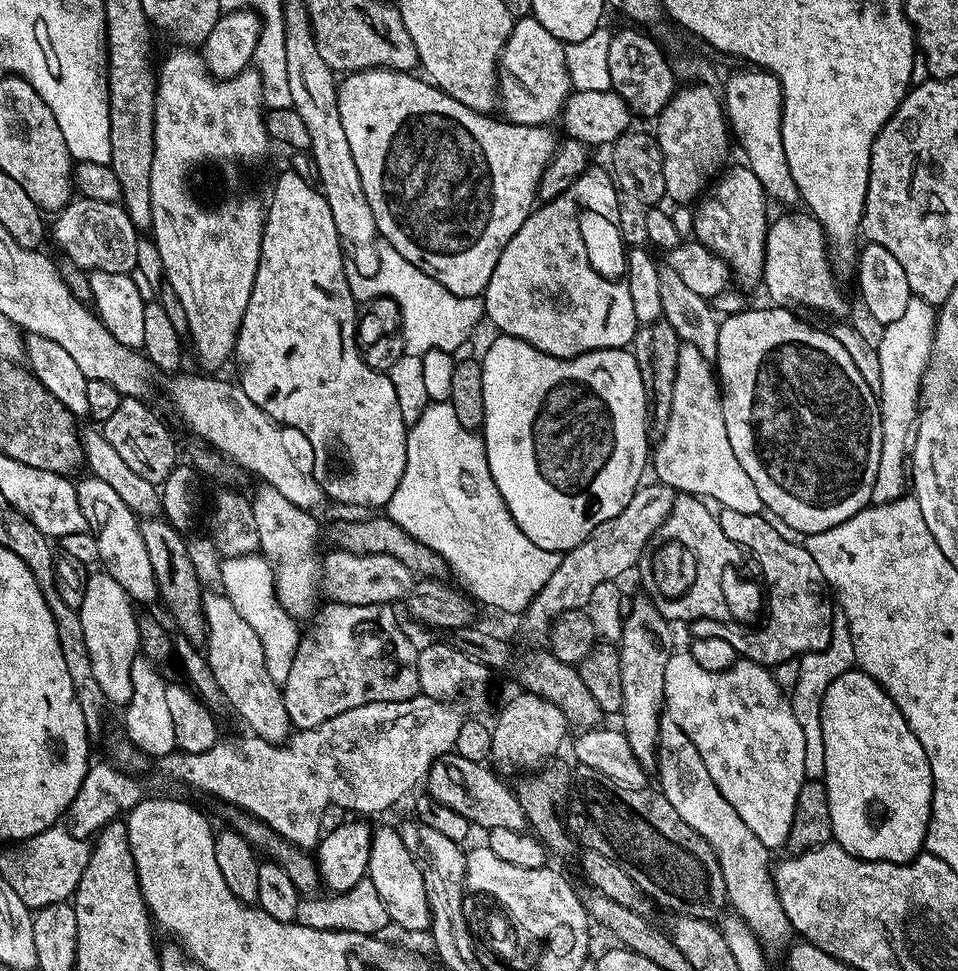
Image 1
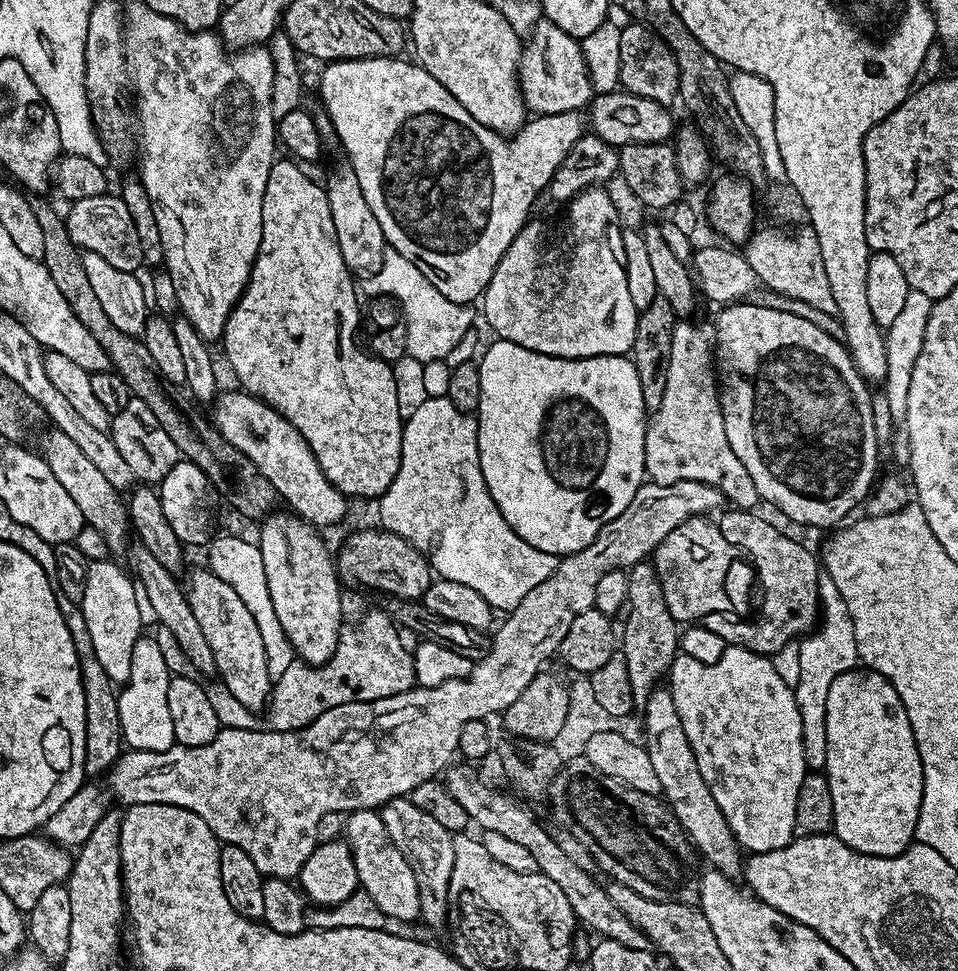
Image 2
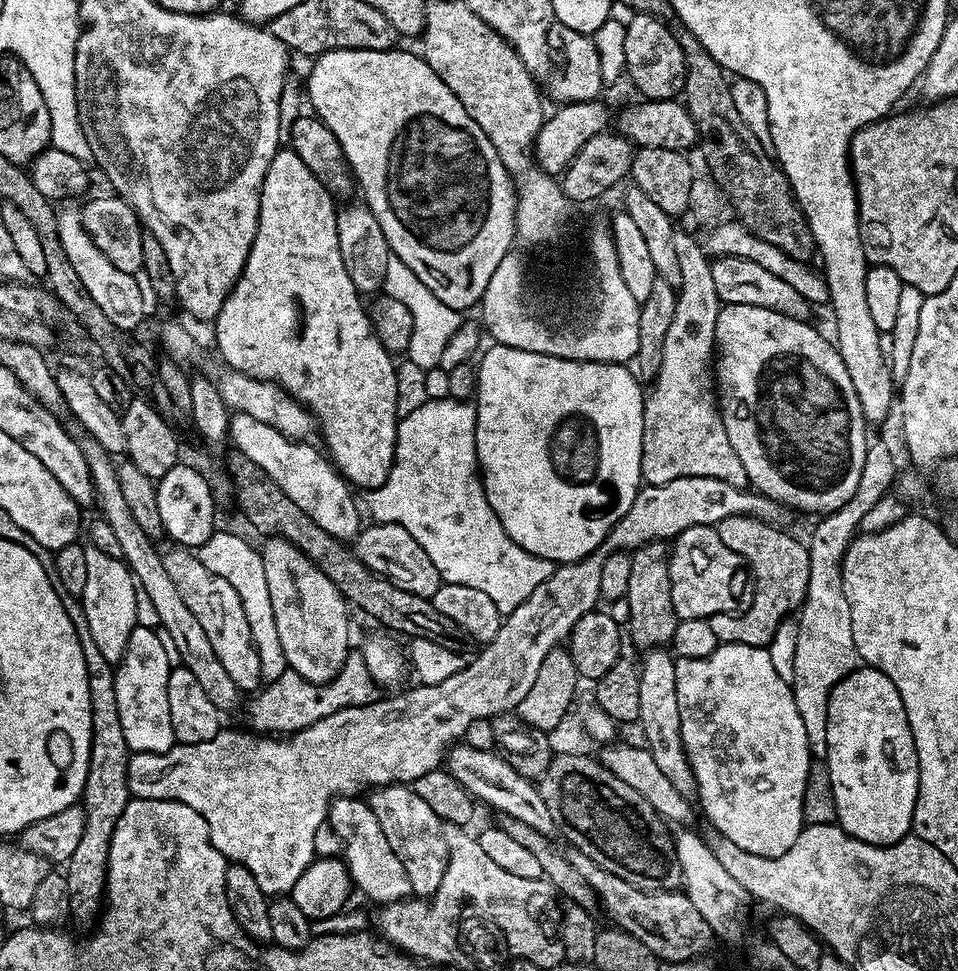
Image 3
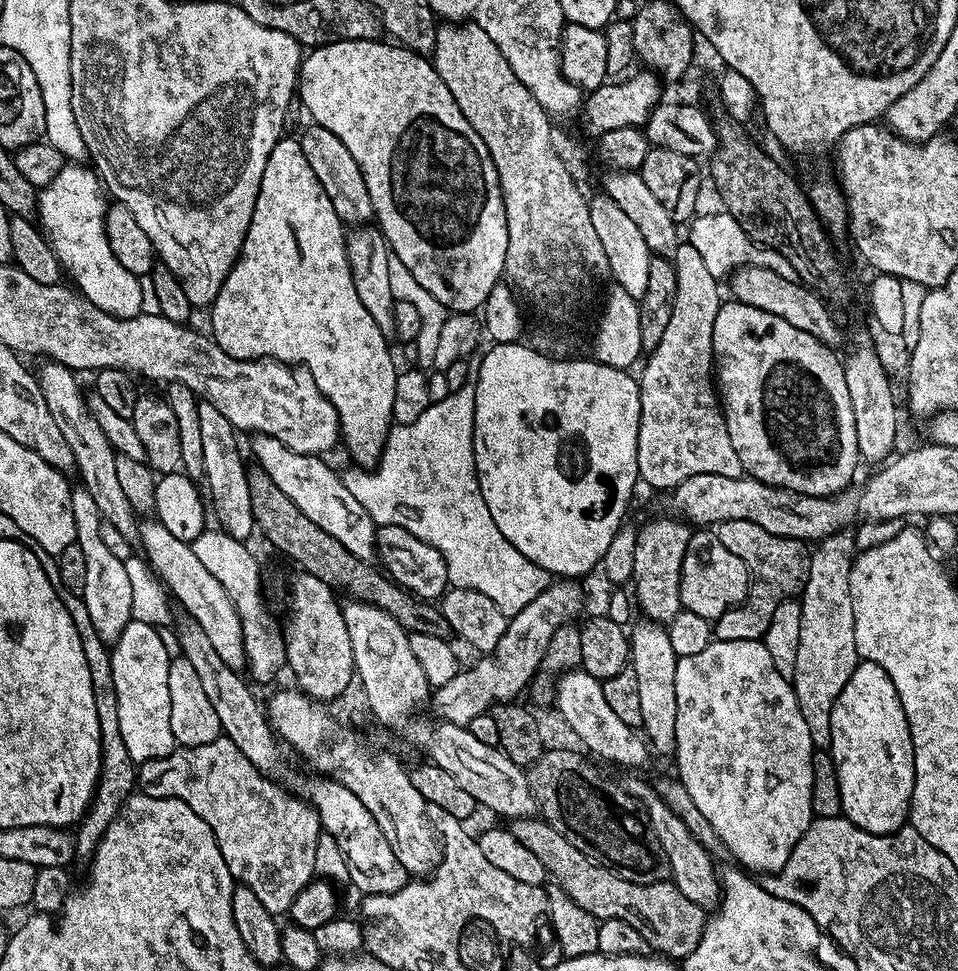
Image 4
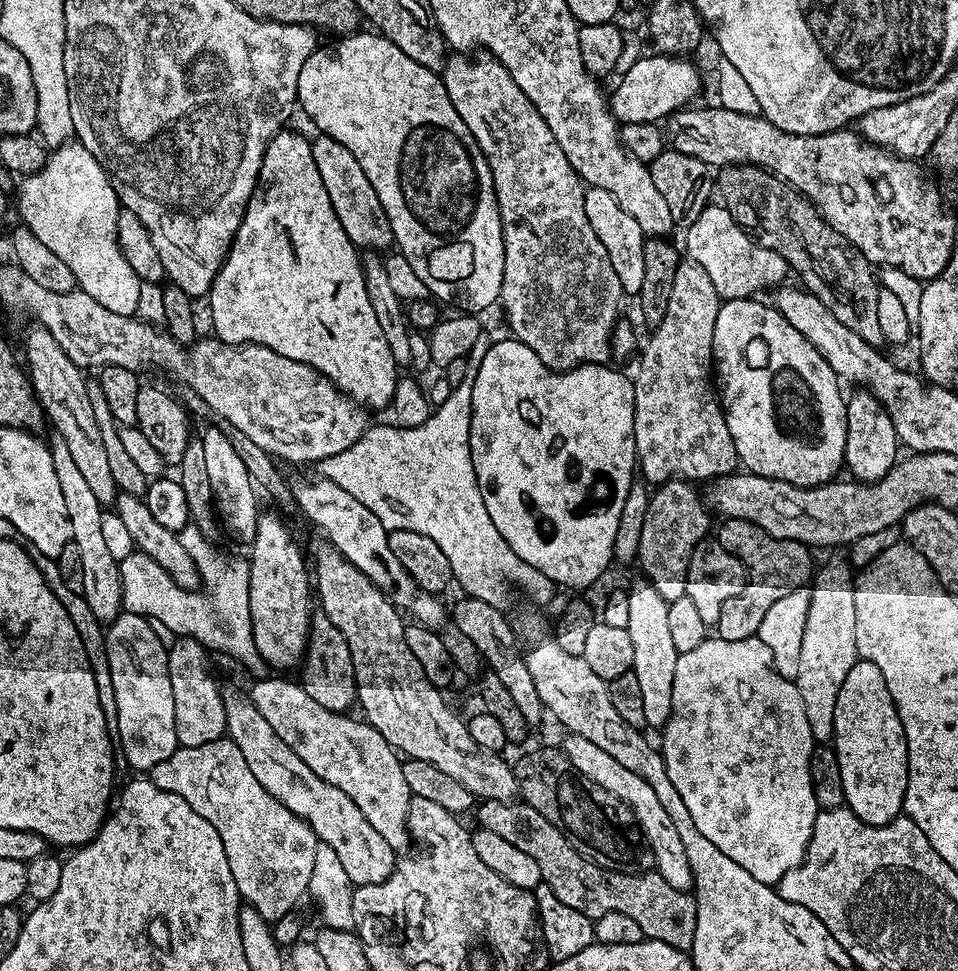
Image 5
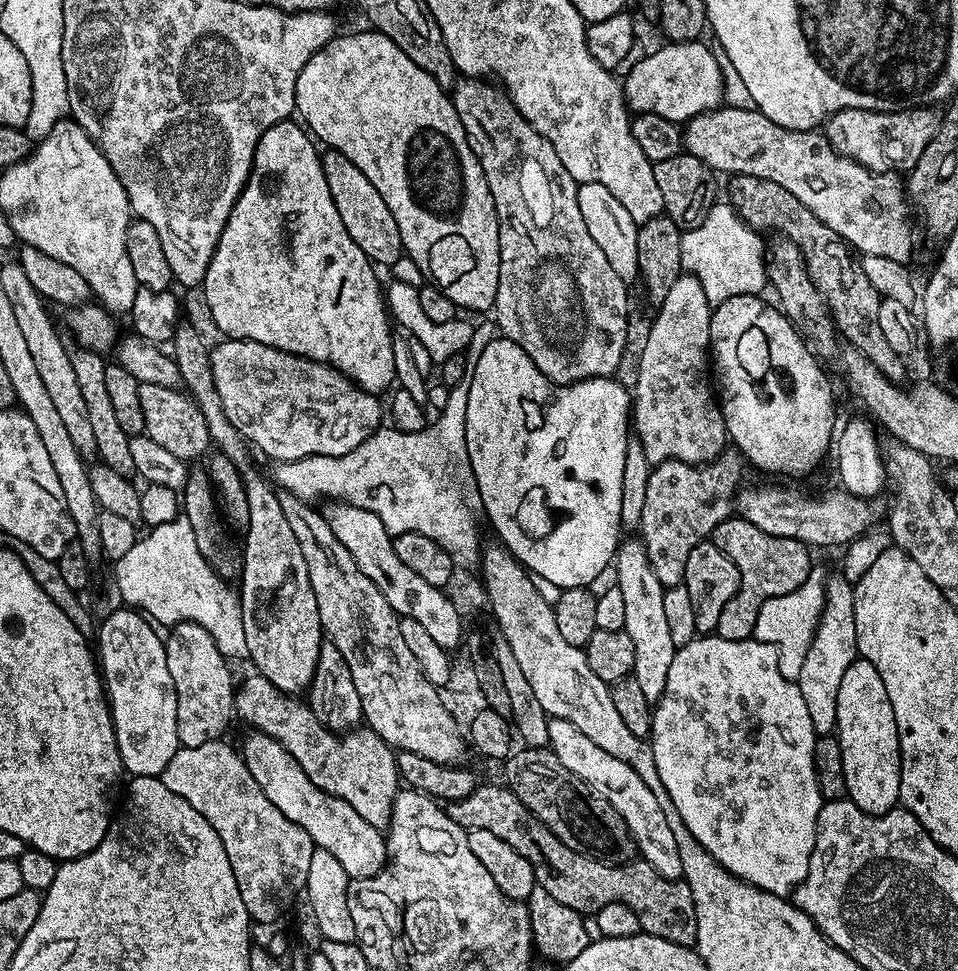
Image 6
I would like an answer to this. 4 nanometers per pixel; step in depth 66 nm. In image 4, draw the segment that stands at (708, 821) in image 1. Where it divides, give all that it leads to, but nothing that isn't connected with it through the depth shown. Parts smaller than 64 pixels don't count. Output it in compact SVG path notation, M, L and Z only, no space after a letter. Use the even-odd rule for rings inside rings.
M647 618L630 628L630 666L638 677L638 695L642 710L642 732L653 753L671 757L676 750L674 726L678 719L678 698L674 698L674 670L678 657L670 647L668 629Z

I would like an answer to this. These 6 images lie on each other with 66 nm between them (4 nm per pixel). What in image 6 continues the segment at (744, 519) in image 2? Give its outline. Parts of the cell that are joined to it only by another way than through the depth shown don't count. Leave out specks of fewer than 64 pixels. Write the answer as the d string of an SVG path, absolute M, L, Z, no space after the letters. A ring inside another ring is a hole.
M739 518L722 521L713 530L710 540L718 546L718 550L722 550L722 554L732 559L740 575L740 589L734 598L730 598L730 602L726 602L726 606L722 606L715 631L715 635L727 640L749 639L758 622L761 606L770 598L798 590L798 586L806 582L814 567L809 545L794 538L778 538L774 534L766 534L766 530L758 530L758 526Z

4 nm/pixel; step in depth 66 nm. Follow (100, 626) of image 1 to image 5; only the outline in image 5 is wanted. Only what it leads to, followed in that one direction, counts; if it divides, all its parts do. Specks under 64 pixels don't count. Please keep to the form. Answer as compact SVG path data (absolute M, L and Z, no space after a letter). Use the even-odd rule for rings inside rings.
M53 435L47 441L50 458L54 462L54 474L58 474L58 486L62 486L62 499L66 501L66 515L70 517L72 544L78 546L78 555L82 558L82 586L85 602L90 606L94 618L102 622L111 622L122 611L122 578L120 561L113 558L106 547L102 535L102 514L105 509L94 498L86 477L78 471L74 457L62 438ZM52 439L52 440L51 440Z

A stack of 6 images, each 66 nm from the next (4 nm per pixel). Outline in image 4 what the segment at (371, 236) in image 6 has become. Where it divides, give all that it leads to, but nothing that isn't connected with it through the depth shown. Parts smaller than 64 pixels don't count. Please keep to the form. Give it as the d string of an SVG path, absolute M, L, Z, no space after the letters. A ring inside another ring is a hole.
M315 122L309 125L298 138L302 146L302 156L317 175L318 182L321 182L326 196L334 205L335 213L348 226L362 226L369 223L375 217L375 212L358 162L355 161L350 150L343 145L342 140L330 133L330 130Z

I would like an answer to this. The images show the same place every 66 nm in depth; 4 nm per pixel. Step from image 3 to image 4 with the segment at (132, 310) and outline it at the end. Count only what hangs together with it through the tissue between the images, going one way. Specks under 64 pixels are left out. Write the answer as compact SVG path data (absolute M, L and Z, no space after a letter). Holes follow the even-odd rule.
M80 162L65 163L54 182L38 192L39 227L48 237L61 269L65 273L72 272L71 283L80 295L119 320L139 316L142 306L141 277L130 274L130 270L114 258L104 225L105 211L106 192L100 177L91 167Z

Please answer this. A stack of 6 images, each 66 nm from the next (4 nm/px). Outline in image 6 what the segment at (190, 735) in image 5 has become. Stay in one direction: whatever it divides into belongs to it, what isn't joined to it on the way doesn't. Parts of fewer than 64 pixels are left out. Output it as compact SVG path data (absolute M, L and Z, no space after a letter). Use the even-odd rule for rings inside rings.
M177 624L171 629L168 640L164 641L166 650L166 666L170 666L170 678L174 678L174 690L178 698L178 718L176 729L181 745L186 748L202 746L202 742L219 740L228 728L228 719L234 716L234 680L232 672L227 668L226 658L218 650L214 638L202 626L197 624Z

